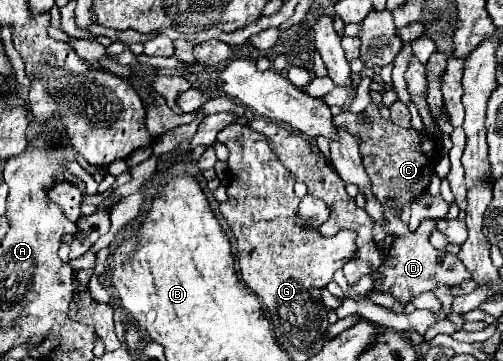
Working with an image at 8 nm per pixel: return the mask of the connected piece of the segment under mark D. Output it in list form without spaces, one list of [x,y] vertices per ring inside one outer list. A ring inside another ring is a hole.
[[[382,203],[382,207],[384,207],[384,215],[388,215],[388,233],[394,235],[396,239],[392,243],[390,257],[384,259],[382,267],[376,271],[376,277],[378,277],[376,287],[380,291],[392,293],[396,299],[402,301],[402,305],[406,305],[412,295],[420,295],[424,291],[432,291],[432,289],[442,287],[442,285],[454,287],[454,285],[460,285],[462,281],[472,279],[470,271],[462,267],[462,263],[460,263],[460,259],[456,259],[456,255],[434,249],[430,245],[428,237],[430,237],[430,231],[434,227],[434,223],[430,219],[422,221],[422,225],[418,227],[416,233],[410,233],[408,225],[402,223],[402,219],[398,215],[392,215],[392,203]],[[382,273],[384,273],[384,283],[380,279]]]

